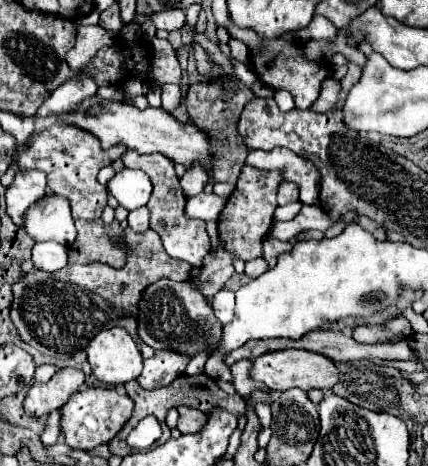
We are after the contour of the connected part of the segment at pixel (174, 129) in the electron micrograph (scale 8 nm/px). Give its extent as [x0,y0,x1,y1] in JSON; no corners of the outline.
[59,95,211,169]

